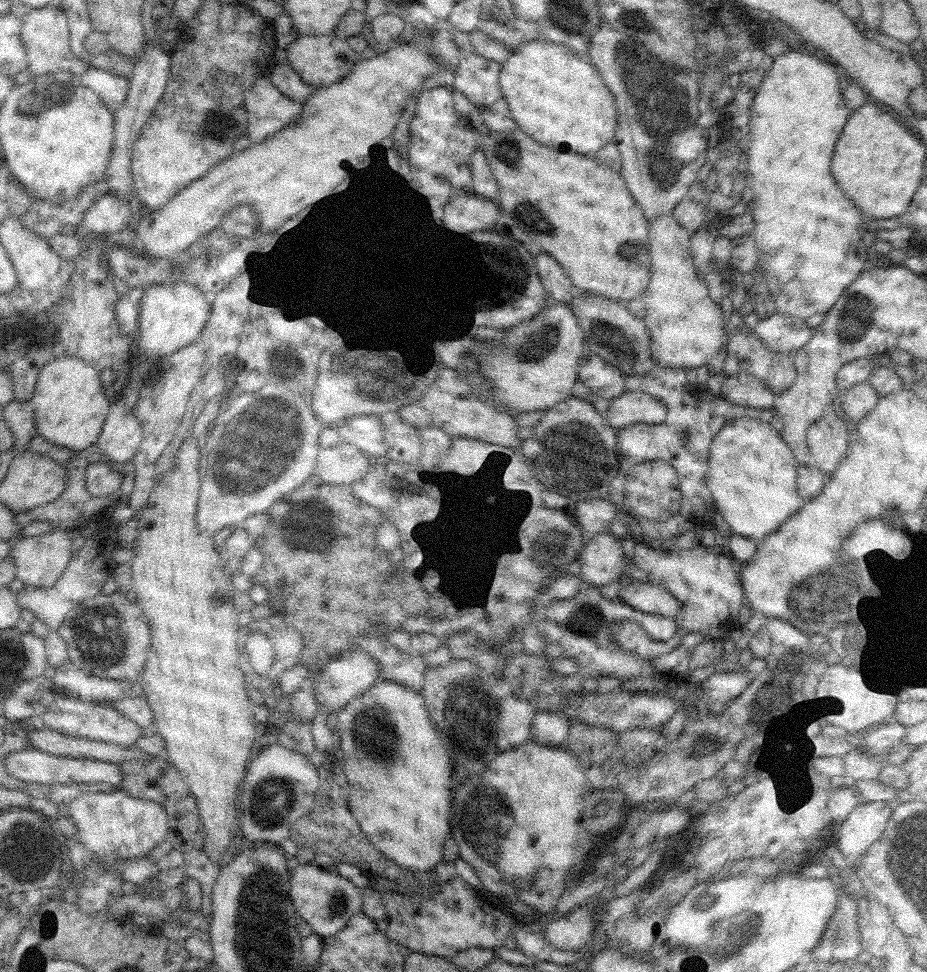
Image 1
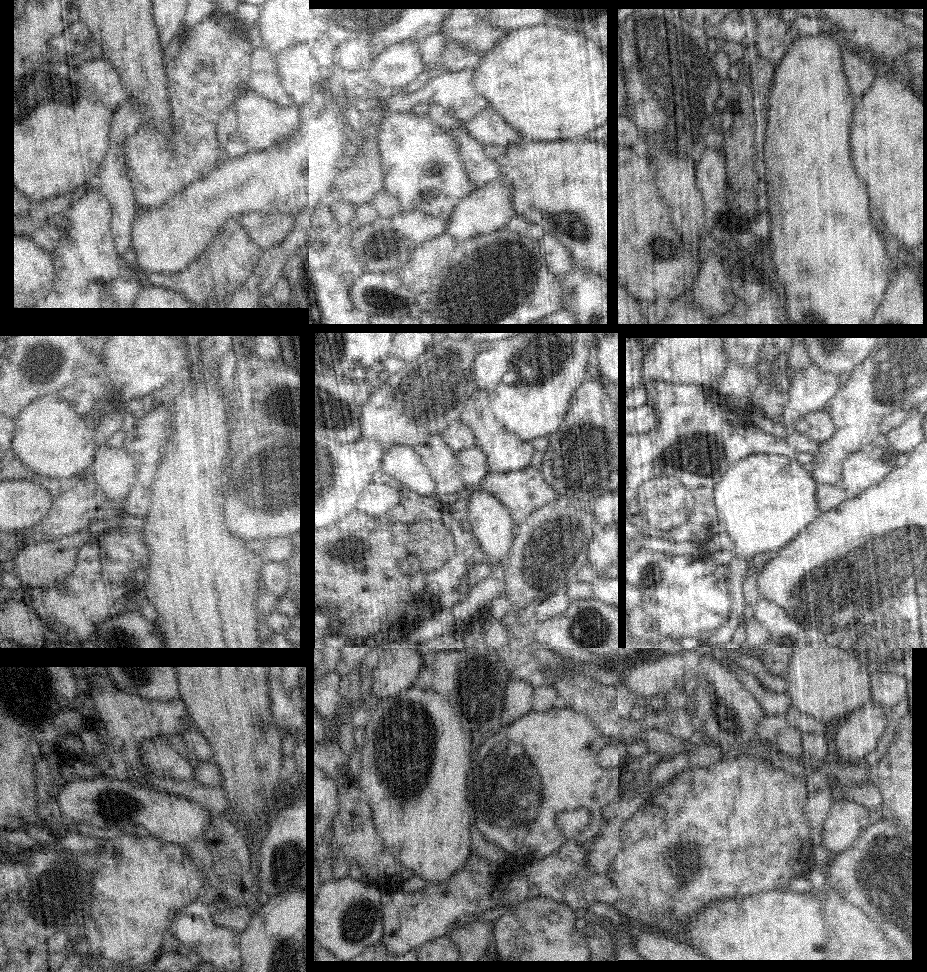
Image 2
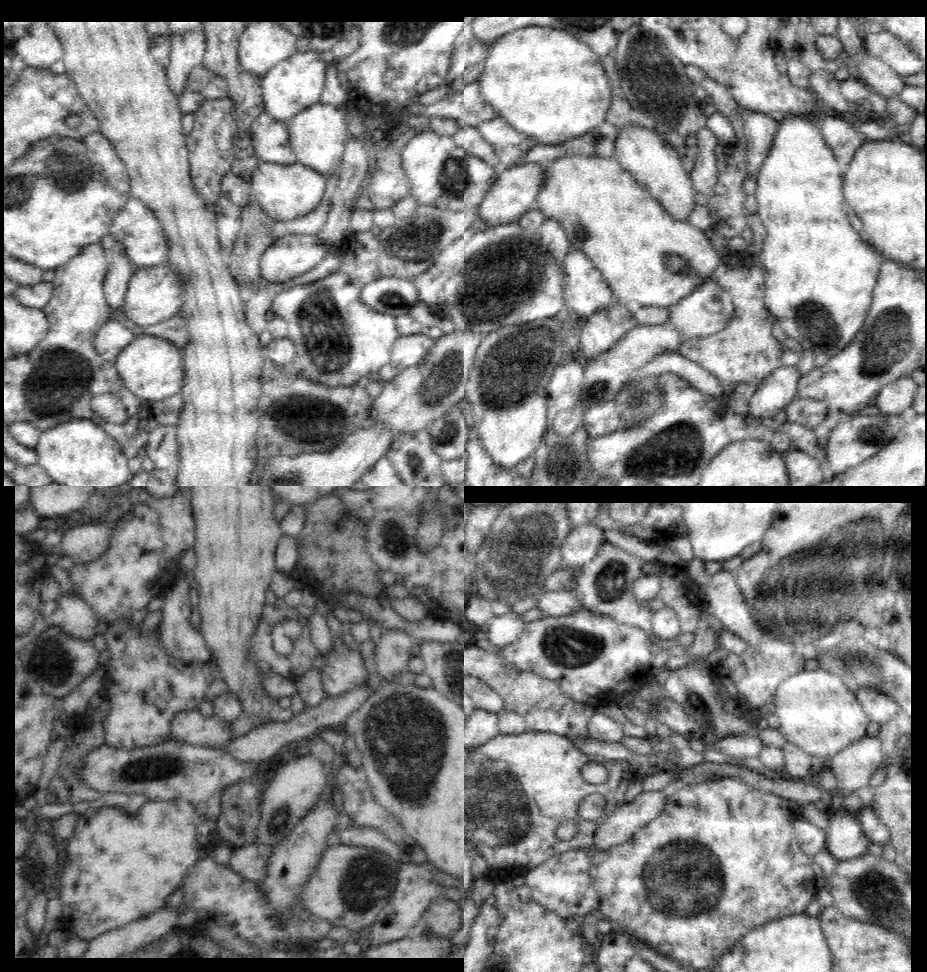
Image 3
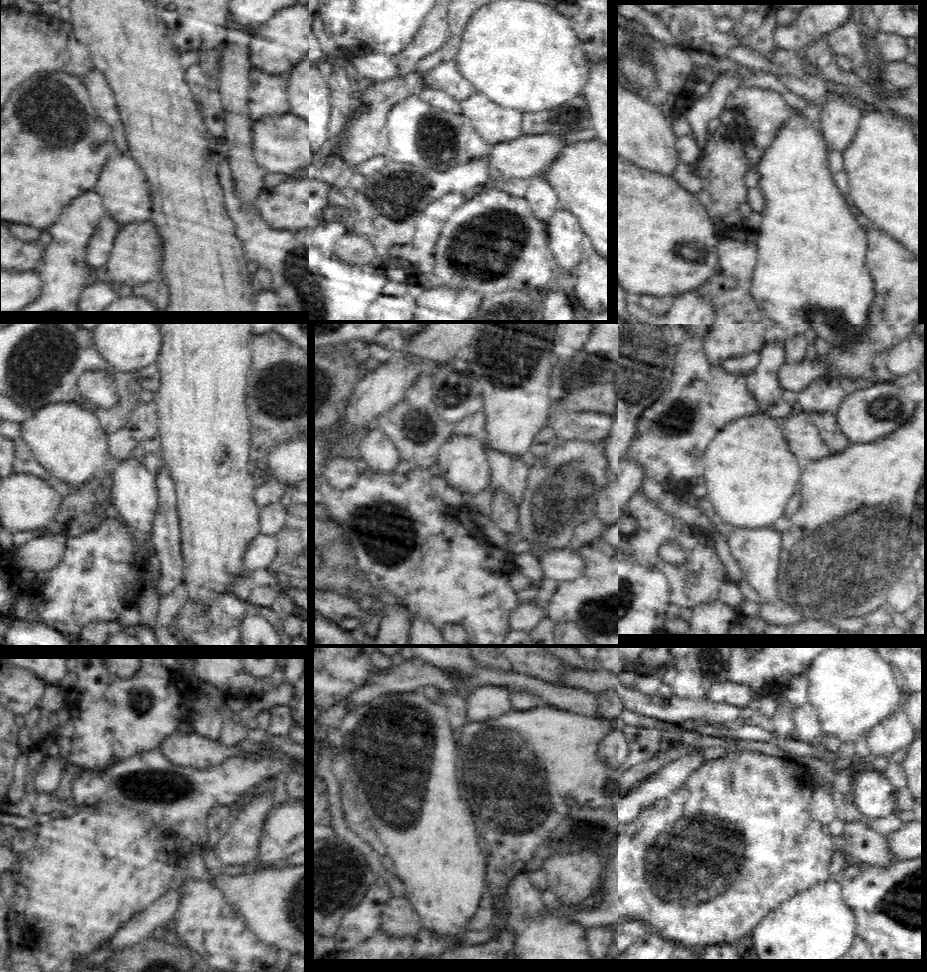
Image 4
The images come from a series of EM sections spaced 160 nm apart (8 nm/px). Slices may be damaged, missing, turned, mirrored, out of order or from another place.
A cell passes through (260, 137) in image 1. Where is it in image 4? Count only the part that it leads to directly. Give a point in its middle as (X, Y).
(282, 145)

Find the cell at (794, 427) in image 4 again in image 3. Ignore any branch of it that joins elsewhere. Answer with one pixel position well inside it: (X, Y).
(804, 473)

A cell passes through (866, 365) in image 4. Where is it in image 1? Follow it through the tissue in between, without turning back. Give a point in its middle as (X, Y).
(882, 308)

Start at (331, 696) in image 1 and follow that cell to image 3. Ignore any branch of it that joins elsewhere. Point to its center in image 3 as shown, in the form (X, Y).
(394, 651)

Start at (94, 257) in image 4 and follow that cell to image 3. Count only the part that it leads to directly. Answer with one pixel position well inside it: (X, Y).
(120, 270)

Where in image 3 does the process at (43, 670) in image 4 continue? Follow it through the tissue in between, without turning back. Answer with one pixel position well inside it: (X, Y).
(74, 618)

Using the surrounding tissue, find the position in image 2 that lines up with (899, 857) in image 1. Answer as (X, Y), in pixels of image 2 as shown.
(871, 875)

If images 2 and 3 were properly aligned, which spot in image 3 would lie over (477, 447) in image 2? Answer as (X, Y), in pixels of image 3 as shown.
(460, 460)

